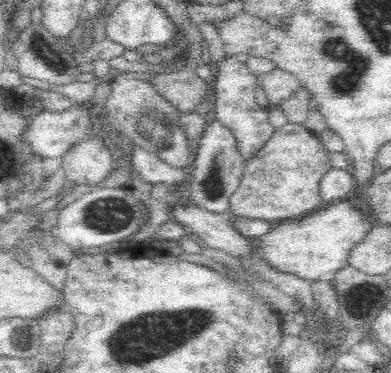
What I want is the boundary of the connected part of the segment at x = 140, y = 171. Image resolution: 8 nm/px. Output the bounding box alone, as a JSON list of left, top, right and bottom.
[131,147,187,189]

